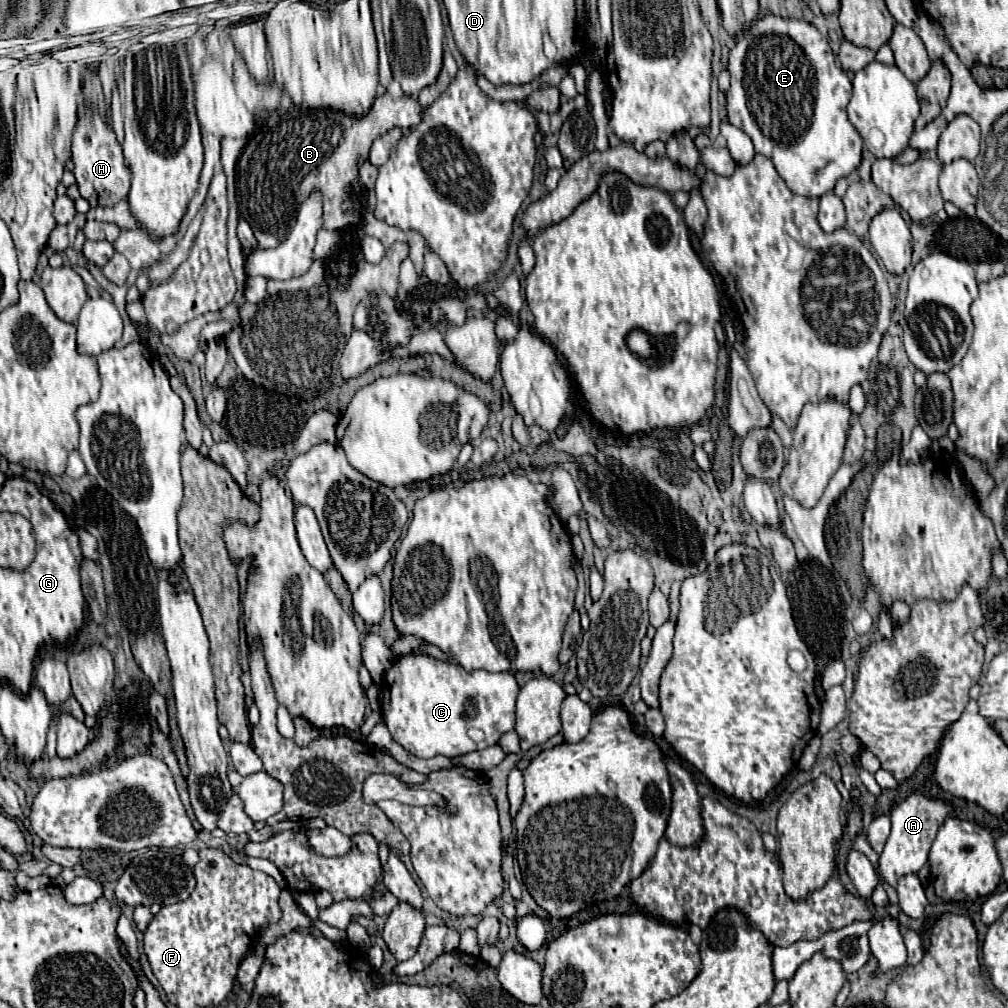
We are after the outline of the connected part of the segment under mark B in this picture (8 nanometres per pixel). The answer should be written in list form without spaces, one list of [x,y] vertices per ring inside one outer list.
[[[383,93],[383,95],[375,97],[375,103],[371,105],[369,113],[361,115],[361,117],[359,115],[345,115],[343,111],[335,111],[335,109],[293,107],[287,113],[271,113],[265,119],[259,119],[259,123],[257,123],[251,139],[247,141],[247,145],[245,145],[245,149],[239,157],[239,163],[237,163],[239,213],[251,225],[253,235],[257,239],[257,247],[245,247],[243,253],[251,255],[255,249],[277,247],[291,233],[291,227],[295,225],[299,205],[307,199],[307,195],[313,189],[319,189],[323,193],[325,229],[349,229],[349,227],[363,229],[367,235],[377,237],[384,247],[390,247],[395,241],[407,241],[409,243],[409,257],[413,259],[413,265],[419,271],[419,275],[423,275],[423,271],[425,271],[423,255],[425,255],[425,249],[427,249],[425,239],[417,231],[403,233],[397,227],[389,227],[387,223],[371,217],[369,211],[357,211],[359,203],[355,203],[349,195],[349,187],[351,187],[351,183],[357,181],[359,167],[367,161],[373,141],[383,137],[385,133],[389,133],[395,127],[401,127],[401,129],[417,127],[421,123],[421,119],[423,119],[423,107],[417,99],[407,97],[407,95],[403,95],[399,99],[393,99],[389,93]]]

